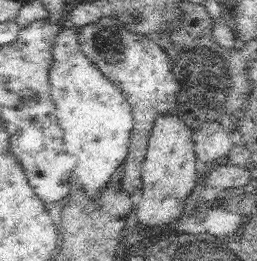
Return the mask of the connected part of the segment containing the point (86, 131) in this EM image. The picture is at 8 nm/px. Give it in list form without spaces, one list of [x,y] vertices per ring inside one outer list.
[[[67,23],[63,25],[62,30],[59,32],[59,35],[57,36],[57,47],[54,47],[54,54],[53,59],[55,65],[53,67],[55,70],[50,69],[50,71],[55,71],[54,80],[55,83],[53,85],[52,95],[55,95],[53,98],[53,103],[57,103],[57,123],[58,126],[62,129],[65,136],[65,142],[67,143],[65,147],[67,147],[67,151],[73,152],[73,155],[75,155],[75,167],[73,168],[73,174],[76,176],[76,179],[78,179],[78,182],[82,185],[82,188],[85,190],[85,193],[91,198],[91,199],[97,199],[100,196],[100,193],[103,193],[104,187],[107,185],[107,182],[113,177],[113,174],[116,173],[117,168],[124,163],[126,160],[127,154],[128,154],[128,147],[129,147],[129,138],[131,130],[134,126],[133,116],[132,116],[132,108],[130,107],[130,104],[128,103],[127,99],[125,99],[125,96],[121,93],[121,90],[117,89],[117,87],[113,86],[113,83],[109,82],[107,78],[99,71],[99,68],[93,63],[91,63],[91,58],[88,58],[84,51],[81,49],[79,40],[78,40],[78,32],[79,30],[75,28],[73,25]]]

